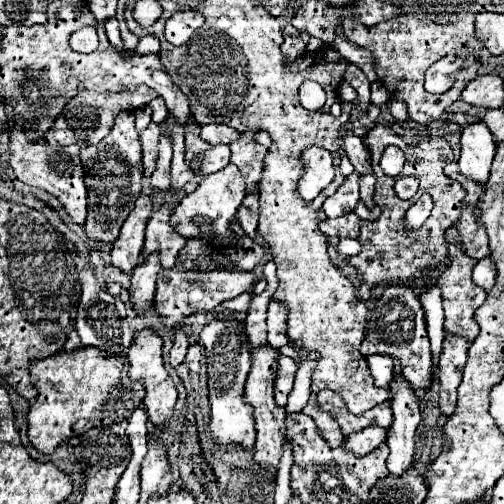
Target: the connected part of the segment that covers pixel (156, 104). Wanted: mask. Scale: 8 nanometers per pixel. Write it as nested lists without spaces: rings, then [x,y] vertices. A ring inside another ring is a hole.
[[[157,96],[153,102],[149,102],[149,106],[153,109],[152,121],[155,124],[159,124],[167,118],[167,106],[161,96]]]

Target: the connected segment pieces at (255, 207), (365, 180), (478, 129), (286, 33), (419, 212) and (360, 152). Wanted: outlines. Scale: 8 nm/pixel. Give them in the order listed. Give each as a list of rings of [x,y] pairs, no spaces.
[[[253,190],[245,202],[241,204],[241,208],[237,210],[237,220],[241,224],[241,228],[245,230],[247,236],[255,238],[255,230],[257,230],[257,218],[259,218],[259,192]]]
[[[373,173],[360,177],[360,199],[369,210],[372,210],[375,206],[375,204],[373,204],[375,180],[376,179]]]
[[[483,122],[467,126],[461,136],[461,156],[459,156],[461,176],[485,184],[489,180],[493,156],[495,156],[495,138],[489,132],[489,128]]]
[[[291,22],[285,24],[285,28],[283,28],[283,38],[285,38],[285,42],[283,42],[283,46],[281,46],[281,52],[283,52],[283,56],[285,56],[287,62],[293,62],[293,60],[304,54],[304,42],[300,38],[300,33]]]
[[[421,194],[421,198],[405,212],[405,218],[403,218],[403,226],[405,230],[417,230],[423,226],[423,222],[429,218],[429,212],[431,212],[431,196],[429,194]]]
[[[343,130],[343,150],[347,154],[347,158],[351,160],[351,164],[355,166],[355,172],[359,174],[367,174],[371,170],[369,166],[369,156],[365,146],[361,144],[361,138],[353,132],[353,130]]]

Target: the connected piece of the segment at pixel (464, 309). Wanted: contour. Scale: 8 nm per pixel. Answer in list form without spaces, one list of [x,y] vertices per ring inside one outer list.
[[[449,228],[445,232],[445,240],[447,240],[447,258],[449,264],[443,270],[443,274],[439,276],[439,290],[441,290],[441,298],[443,298],[443,310],[445,310],[445,332],[453,334],[453,336],[461,336],[467,340],[467,344],[473,344],[473,340],[479,334],[477,322],[473,320],[473,312],[483,304],[487,292],[483,288],[479,288],[473,280],[471,280],[471,268],[475,264],[473,258],[469,258],[465,254],[465,250],[459,246],[459,232],[455,228]]]

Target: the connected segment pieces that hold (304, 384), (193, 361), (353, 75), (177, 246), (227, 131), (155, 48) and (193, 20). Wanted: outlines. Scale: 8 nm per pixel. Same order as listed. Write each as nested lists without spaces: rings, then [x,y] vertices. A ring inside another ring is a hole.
[[[307,356],[307,360],[299,366],[299,370],[295,374],[295,384],[293,384],[293,390],[291,390],[291,394],[287,398],[287,406],[285,406],[287,416],[299,414],[303,410],[303,406],[307,404],[307,400],[309,400],[309,394],[311,394],[309,380],[311,380],[315,358],[317,356]]]
[[[191,344],[189,352],[187,352],[187,358],[185,358],[187,368],[191,372],[197,372],[199,370],[199,360],[201,360],[201,348],[199,348],[199,344]]]
[[[347,64],[347,70],[345,70],[345,80],[357,90],[359,94],[359,108],[363,114],[367,114],[370,103],[370,85],[367,76],[355,66],[355,64]]]
[[[169,204],[155,210],[155,214],[147,224],[147,238],[143,246],[143,256],[151,254],[153,250],[159,250],[163,268],[171,268],[175,264],[177,254],[185,244],[185,238],[175,228],[169,226],[171,216],[173,216],[173,210],[169,208]]]
[[[205,124],[205,126],[201,126],[201,138],[205,142],[209,142],[211,146],[229,144],[237,136],[239,136],[239,132],[233,130],[233,128],[229,128],[229,126],[225,126],[225,124]]]
[[[149,34],[149,36],[143,36],[135,48],[137,54],[157,54],[159,52],[159,38]]]
[[[177,12],[166,21],[164,35],[175,46],[190,40],[193,33],[203,24],[199,12]]]

